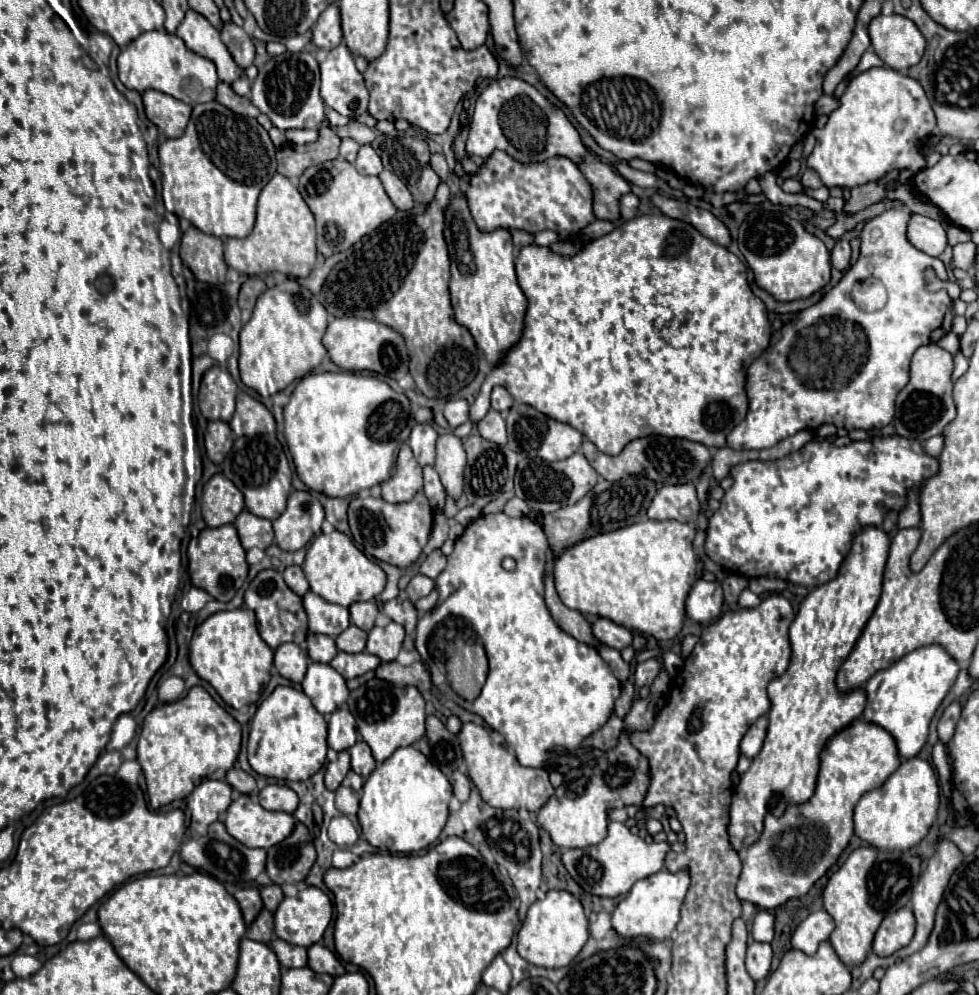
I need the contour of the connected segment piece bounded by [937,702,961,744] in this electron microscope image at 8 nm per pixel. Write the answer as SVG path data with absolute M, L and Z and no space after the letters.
M953 702L951 706L947 706L947 708L945 708L945 712L943 712L943 716L941 716L939 724L937 724L937 732L939 732L941 742L945 742L945 744L947 744L947 742L951 740L951 736L953 736L953 732L955 732L955 726L957 726L959 716L961 716L961 706L959 706L959 702Z

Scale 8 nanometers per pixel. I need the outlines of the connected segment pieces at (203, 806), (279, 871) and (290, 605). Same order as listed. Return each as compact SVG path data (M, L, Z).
M203 780L201 784L197 784L187 798L187 804L191 810L191 828L201 836L207 834L209 824L213 824L229 808L231 800L233 800L233 788L225 780Z
M297 822L289 838L267 850L265 872L273 884L297 884L305 880L315 858L317 854L311 834L305 824Z
M261 570L245 590L245 606L255 612L261 638L275 650L283 642L301 644L307 638L307 614L301 596L297 596L277 570Z

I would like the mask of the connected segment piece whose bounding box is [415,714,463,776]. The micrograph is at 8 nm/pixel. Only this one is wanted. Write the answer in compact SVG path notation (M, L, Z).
M429 714L427 716L427 732L421 740L415 742L415 748L421 750L427 760L435 766L439 766L439 770L443 770L443 774L451 774L453 770L459 768L459 764L463 762L463 754L461 754L461 746L455 734L451 734L443 722Z

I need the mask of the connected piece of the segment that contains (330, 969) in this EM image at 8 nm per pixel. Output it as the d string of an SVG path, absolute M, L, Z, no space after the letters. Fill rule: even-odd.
M315 944L309 948L309 964L307 966L311 966L311 970L315 970L317 974L331 974L333 978L337 978L339 974L345 972L339 958L321 944Z

